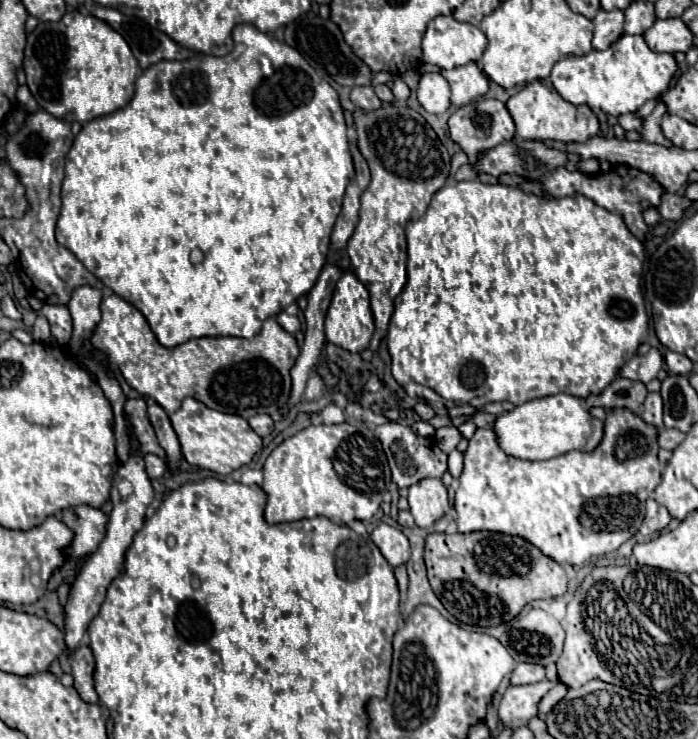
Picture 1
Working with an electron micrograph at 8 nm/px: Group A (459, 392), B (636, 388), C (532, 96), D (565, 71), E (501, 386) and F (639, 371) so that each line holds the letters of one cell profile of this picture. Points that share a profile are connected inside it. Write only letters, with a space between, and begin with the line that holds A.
A E
B
C
D
F

